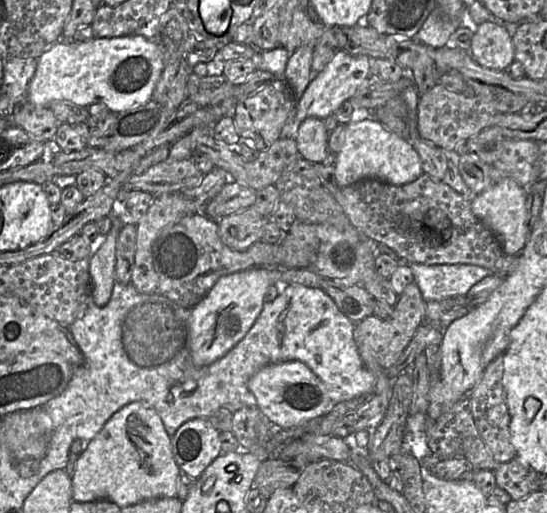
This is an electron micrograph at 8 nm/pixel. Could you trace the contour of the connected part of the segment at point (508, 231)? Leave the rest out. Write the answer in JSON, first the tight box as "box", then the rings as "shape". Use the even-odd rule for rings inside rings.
{"box":[471,178,530,255],"shape":[[[502,178],[471,199],[473,214],[498,238],[505,255],[519,255],[525,247],[530,232],[527,225],[526,189],[514,179]]]}

